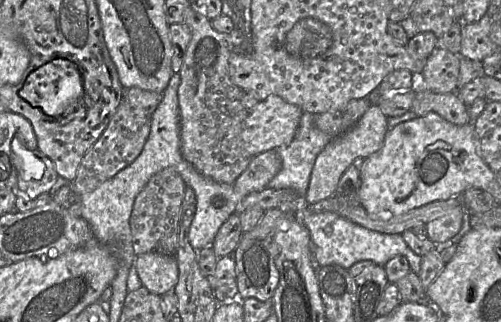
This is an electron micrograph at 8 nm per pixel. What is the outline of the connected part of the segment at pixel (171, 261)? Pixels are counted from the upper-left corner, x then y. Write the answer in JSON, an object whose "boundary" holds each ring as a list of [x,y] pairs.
{"boundary":[[[143,253],[135,257],[134,267],[142,285],[150,292],[159,296],[174,292],[179,275],[175,255]]]}

